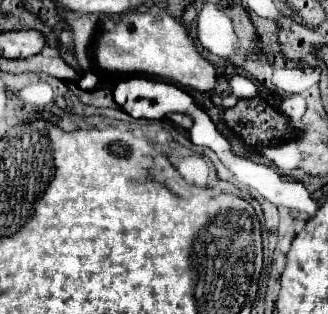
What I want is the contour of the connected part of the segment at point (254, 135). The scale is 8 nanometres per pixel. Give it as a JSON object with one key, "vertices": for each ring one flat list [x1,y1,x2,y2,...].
{"vertices":[[243,98,225,112,227,126,251,146,279,146,301,136,301,130,291,128,277,106,263,98]]}

